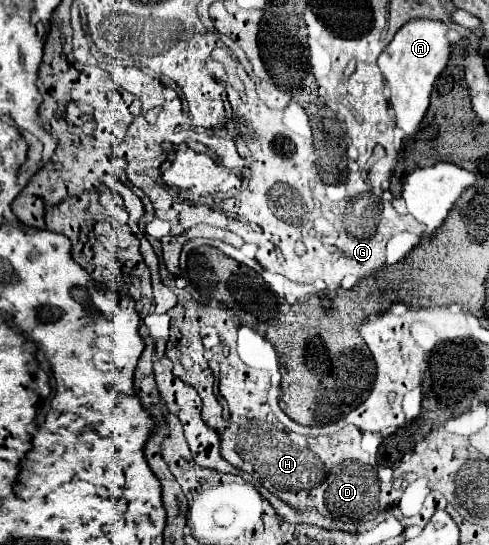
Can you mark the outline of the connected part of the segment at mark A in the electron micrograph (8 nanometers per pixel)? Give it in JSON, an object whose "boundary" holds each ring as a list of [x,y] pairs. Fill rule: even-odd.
{"boundary":[[[411,19],[393,37],[393,41],[379,55],[379,69],[391,87],[389,103],[395,109],[395,121],[405,131],[413,135],[429,107],[429,95],[433,83],[451,59],[451,41],[447,37],[449,27],[439,19]]]}

